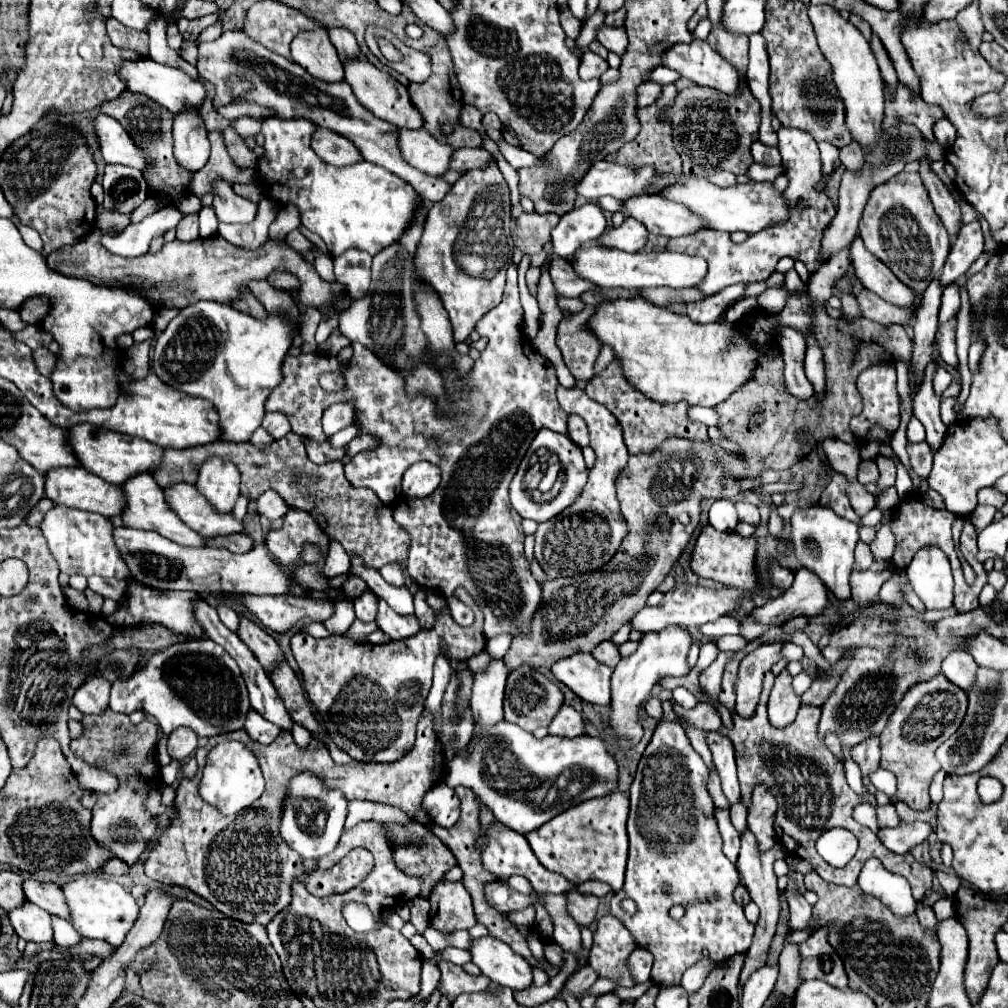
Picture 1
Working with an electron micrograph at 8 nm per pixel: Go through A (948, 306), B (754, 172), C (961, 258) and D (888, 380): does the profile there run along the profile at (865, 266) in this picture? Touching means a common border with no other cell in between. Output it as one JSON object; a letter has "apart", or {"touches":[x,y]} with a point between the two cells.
{"A":"apart","B":"apart","C":"apart","D":"apart"}

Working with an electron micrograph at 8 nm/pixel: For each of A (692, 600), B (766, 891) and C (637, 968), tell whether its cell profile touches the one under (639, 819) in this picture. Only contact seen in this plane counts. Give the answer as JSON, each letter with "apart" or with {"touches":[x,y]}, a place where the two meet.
{"A":"apart","B":{"touches":[752,938]},"C":{"touches":[651,958]}}

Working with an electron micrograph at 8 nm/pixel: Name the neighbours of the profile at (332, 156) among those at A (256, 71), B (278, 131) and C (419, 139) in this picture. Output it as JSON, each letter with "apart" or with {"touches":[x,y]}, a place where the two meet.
{"A":{"touches":[344,137]},"B":{"touches":[323,159]},"C":"apart"}

